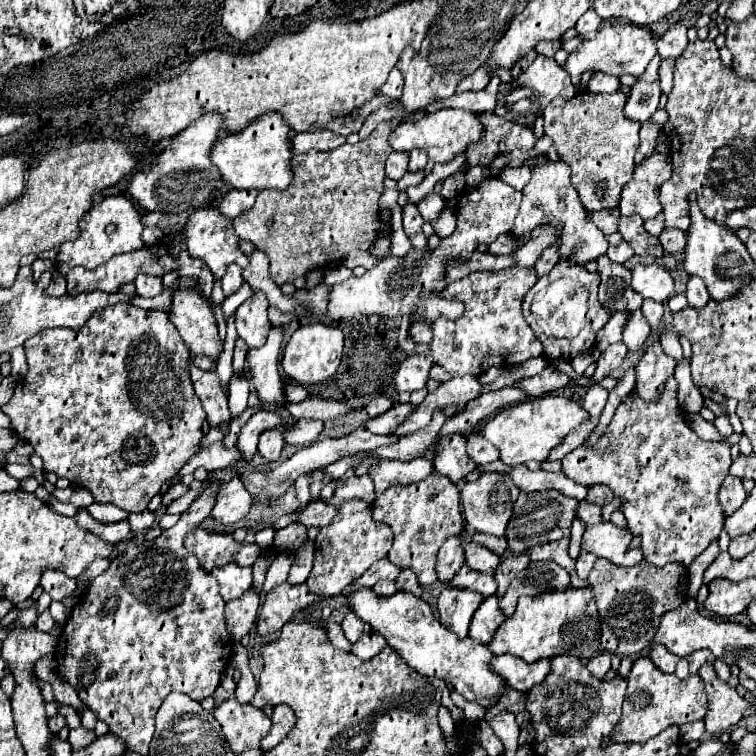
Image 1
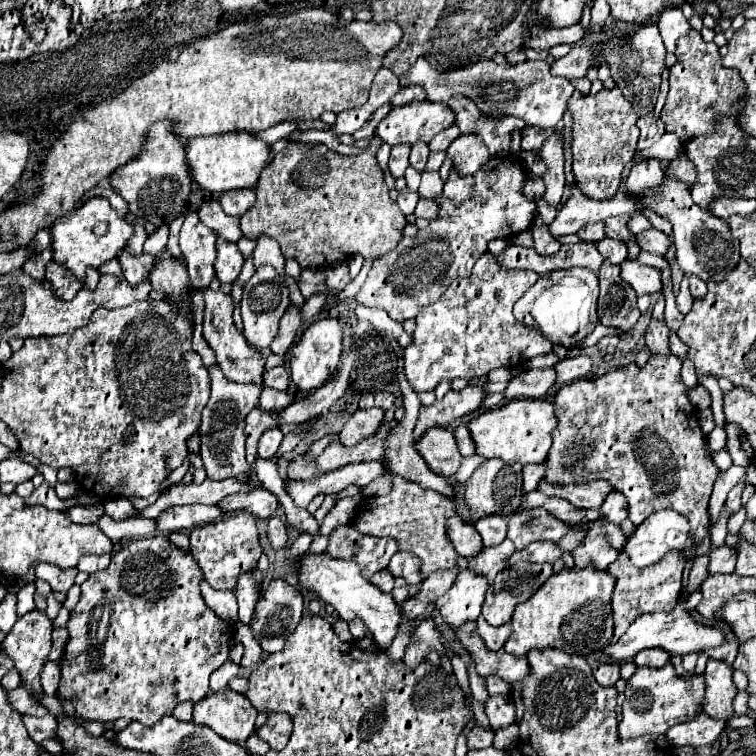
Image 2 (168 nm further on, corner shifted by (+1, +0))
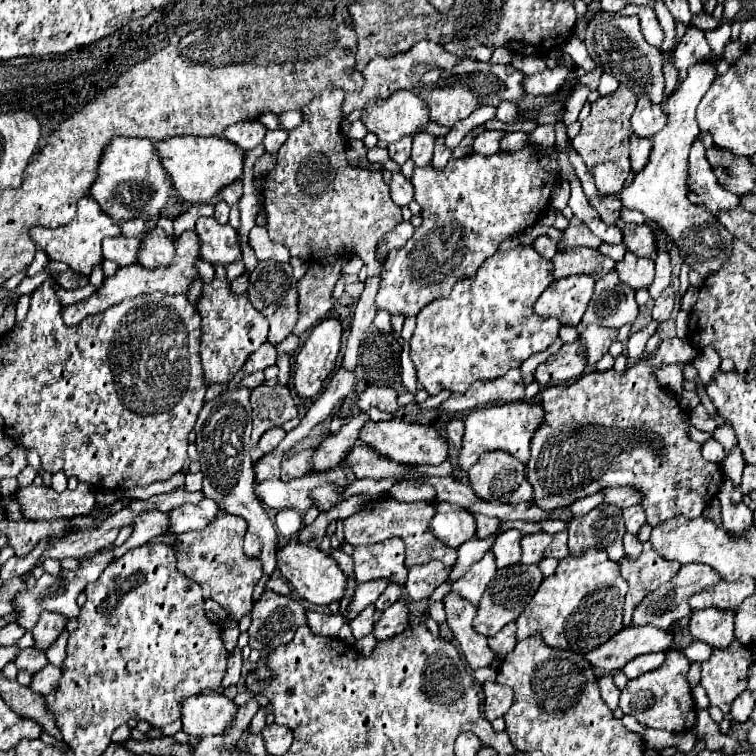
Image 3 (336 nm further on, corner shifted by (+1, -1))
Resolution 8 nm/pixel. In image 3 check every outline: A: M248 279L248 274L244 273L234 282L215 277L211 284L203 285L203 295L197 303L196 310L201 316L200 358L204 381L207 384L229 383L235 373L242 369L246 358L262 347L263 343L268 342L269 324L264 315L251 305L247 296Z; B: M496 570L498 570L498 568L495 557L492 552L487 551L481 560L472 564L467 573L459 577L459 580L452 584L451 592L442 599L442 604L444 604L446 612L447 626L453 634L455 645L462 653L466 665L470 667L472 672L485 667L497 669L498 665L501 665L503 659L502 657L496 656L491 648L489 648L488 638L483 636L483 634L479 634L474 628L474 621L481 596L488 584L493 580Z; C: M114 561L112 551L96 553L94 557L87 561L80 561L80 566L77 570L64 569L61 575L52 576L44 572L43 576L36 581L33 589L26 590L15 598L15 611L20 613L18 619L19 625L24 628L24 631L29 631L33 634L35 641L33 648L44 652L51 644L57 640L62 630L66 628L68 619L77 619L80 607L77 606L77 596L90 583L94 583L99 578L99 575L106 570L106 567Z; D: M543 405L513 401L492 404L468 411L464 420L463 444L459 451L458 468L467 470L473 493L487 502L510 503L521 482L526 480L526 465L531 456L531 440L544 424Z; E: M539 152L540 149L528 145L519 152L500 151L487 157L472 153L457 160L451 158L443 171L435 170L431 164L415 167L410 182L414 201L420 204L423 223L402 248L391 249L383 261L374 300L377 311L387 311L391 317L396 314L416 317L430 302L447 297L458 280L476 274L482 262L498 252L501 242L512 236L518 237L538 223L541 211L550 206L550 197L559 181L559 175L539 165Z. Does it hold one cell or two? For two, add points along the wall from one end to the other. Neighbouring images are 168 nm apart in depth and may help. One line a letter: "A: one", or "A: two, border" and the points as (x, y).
A: two, border (230, 282), (229, 290), (231, 292), (234, 294), (246, 293)
B: two, border (450, 593), (457, 593), (477, 607)
C: two, border (68, 618), (62, 613), (45, 609), (38, 616), (34, 625), (28, 630)
D: two, border (526, 464), (505, 450), (492, 450), (483, 453), (467, 471)
E: one

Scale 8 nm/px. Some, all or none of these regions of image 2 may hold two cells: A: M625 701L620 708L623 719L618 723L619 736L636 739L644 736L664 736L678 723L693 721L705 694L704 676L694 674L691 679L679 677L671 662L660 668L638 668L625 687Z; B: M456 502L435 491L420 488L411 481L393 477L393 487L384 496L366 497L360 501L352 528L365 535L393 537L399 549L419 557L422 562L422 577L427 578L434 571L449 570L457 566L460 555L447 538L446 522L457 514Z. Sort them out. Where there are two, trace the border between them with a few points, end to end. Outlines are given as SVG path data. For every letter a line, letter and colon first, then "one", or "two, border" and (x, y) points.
A: one
B: one

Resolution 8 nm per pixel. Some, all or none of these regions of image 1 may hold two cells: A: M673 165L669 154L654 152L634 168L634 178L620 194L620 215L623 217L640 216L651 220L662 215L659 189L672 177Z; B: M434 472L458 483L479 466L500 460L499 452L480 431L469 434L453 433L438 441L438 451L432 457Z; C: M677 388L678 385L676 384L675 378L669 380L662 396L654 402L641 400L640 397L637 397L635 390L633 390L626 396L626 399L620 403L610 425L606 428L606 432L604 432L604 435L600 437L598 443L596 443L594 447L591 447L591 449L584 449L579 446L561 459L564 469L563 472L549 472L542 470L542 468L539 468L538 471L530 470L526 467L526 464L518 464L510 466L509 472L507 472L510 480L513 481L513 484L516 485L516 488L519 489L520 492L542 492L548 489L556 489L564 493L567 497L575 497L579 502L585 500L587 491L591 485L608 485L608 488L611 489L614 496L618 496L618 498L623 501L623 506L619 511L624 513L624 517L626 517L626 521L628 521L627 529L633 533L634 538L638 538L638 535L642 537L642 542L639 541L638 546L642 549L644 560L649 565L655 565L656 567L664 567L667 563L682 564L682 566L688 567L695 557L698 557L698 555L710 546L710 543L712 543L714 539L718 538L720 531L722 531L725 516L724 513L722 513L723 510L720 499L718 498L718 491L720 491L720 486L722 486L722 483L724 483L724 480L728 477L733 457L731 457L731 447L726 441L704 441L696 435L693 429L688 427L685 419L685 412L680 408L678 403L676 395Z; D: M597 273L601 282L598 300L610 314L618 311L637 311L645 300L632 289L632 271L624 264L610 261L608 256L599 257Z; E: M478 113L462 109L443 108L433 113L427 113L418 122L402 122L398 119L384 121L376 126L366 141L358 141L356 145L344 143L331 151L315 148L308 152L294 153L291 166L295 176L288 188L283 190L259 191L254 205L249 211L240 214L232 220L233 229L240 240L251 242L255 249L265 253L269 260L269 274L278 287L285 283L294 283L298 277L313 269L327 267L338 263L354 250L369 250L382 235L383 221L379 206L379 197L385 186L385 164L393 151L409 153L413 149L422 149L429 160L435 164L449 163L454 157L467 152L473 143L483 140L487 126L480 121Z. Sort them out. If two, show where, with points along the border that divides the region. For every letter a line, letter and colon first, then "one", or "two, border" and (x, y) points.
A: one
B: two, border (467, 436), (467, 454), (479, 465)
C: two, border (562, 472), (575, 482), (584, 484), (588, 488)
D: one
E: two, border (401, 124), (388, 137), (389, 145), (393, 150)

